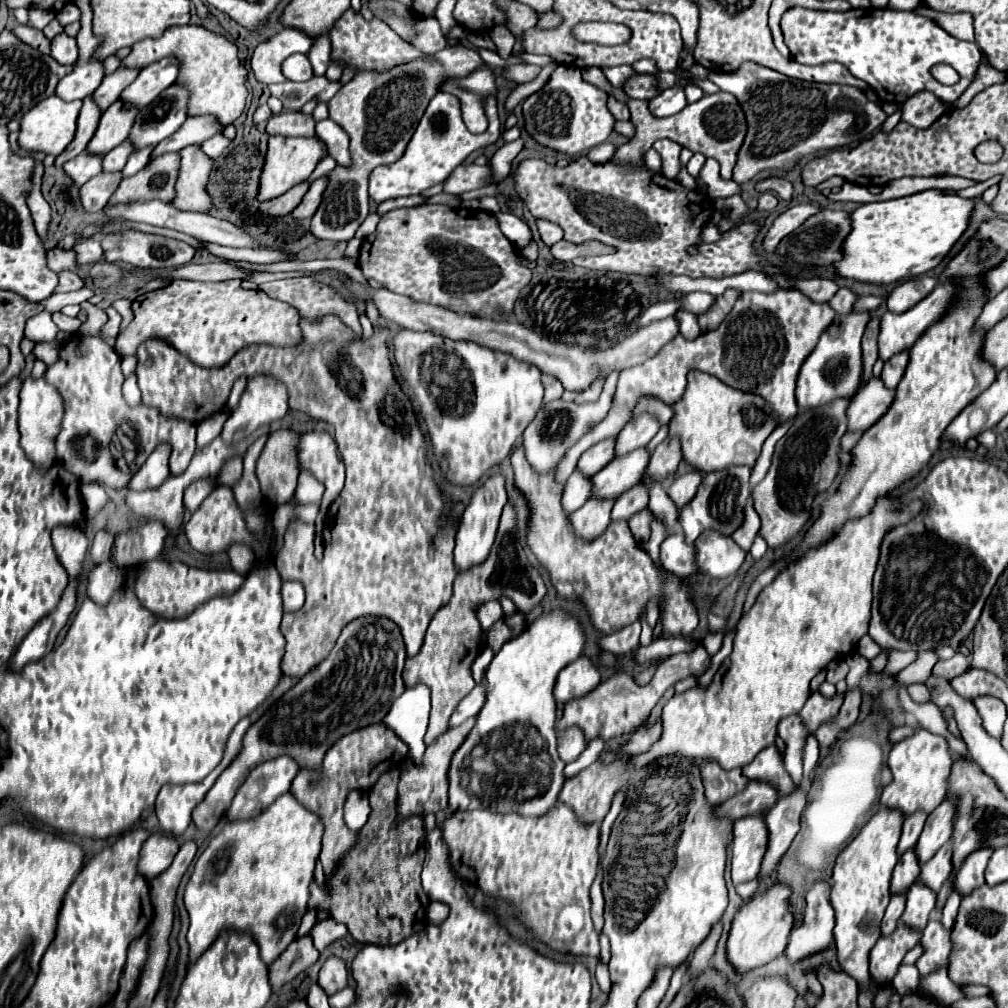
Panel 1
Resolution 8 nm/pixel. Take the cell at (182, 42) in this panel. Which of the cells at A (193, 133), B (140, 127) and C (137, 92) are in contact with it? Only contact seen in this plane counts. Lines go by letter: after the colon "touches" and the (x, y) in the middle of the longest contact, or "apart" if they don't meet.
A: touches (209, 114)
B: touches (189, 94)
C: touches (165, 57)

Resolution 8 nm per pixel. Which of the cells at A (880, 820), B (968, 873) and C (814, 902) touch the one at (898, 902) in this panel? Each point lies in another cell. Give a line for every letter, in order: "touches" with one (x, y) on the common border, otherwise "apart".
A: touches (883, 915)
B: apart
C: apart

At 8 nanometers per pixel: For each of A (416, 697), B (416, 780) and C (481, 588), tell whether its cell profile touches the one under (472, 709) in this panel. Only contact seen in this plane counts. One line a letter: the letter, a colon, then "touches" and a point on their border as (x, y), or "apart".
A: apart
B: touches (463, 723)
C: touches (458, 704)

